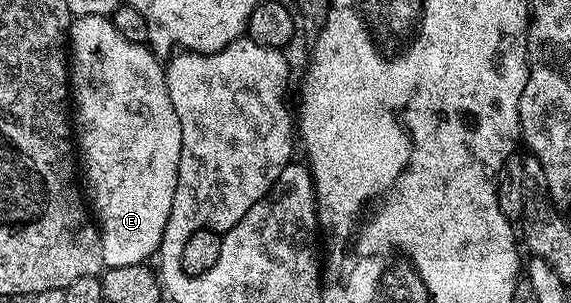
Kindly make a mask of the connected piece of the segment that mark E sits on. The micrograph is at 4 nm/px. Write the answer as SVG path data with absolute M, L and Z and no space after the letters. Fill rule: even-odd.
M78 16L69 27L69 86L69 94L73 99L73 142L77 147L77 162L81 167L82 181L84 178L91 189L89 202L99 227L99 253L103 256L104 267L144 265L156 257L156 250L161 244L166 220L169 219L169 208L173 208L173 192L177 188L177 172L181 160L181 124L177 120L177 112L173 112L173 100L169 100L164 63L144 43L125 40L125 36L121 36L121 32L113 28L110 17Z

